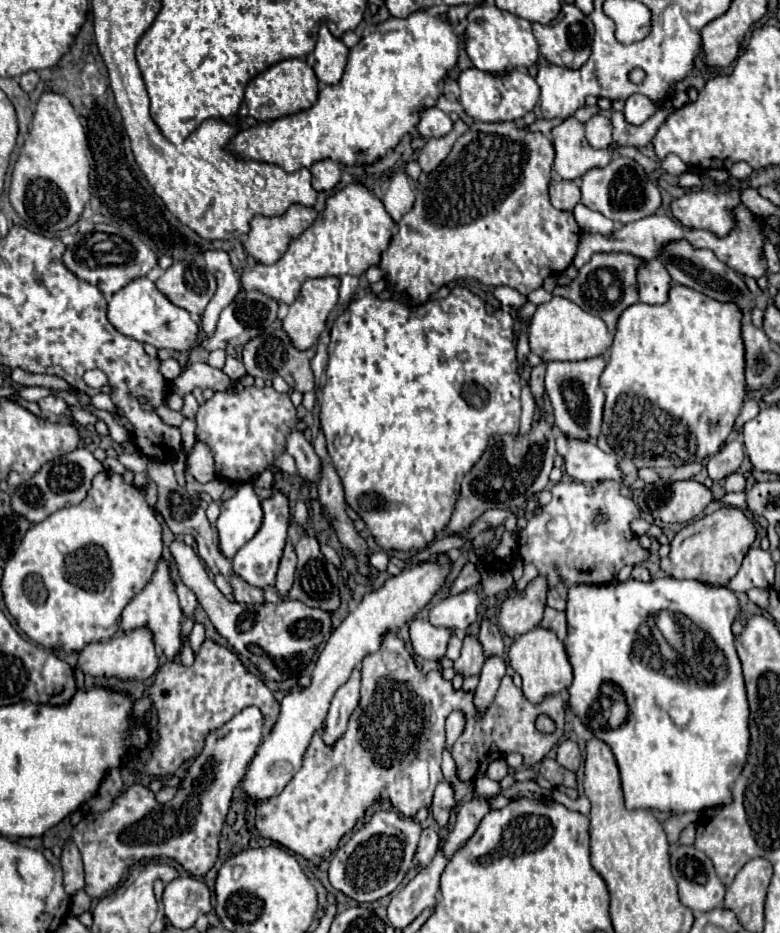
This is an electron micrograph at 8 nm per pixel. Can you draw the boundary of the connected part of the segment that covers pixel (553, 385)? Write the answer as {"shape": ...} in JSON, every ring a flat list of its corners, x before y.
{"shape":[[588,358,580,362,548,362,546,370,546,392,554,406,556,428,562,434,578,440,598,438,600,424,602,424,602,406,604,406,604,392,600,388,600,374,604,372,604,360]]}

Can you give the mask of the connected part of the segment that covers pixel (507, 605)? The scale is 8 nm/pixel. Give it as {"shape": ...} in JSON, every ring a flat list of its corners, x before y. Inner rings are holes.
{"shape":[[536,576,526,590,512,598,506,598,504,604,500,606,500,614,498,614,498,628,502,634,506,634,508,638,516,638,524,632,530,632,532,628,536,628,542,620,542,612,544,612,544,600,546,600,546,578,544,576]]}

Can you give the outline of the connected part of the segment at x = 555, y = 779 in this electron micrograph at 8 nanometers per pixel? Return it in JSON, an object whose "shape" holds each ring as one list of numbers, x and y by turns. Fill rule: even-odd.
{"shape":[[544,758,542,764,540,764,540,776,546,778,552,786,570,786,570,788,576,788,576,774,562,768,556,760,552,758]]}

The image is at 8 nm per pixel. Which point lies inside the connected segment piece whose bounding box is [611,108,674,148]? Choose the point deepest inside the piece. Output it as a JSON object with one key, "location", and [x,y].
{"location":[624,134]}

